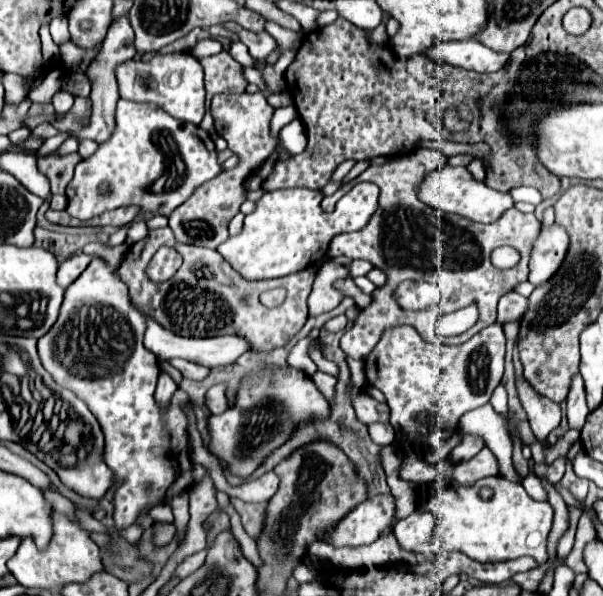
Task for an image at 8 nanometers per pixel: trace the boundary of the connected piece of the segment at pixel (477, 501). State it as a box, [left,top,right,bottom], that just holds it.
[417,477,553,565]

